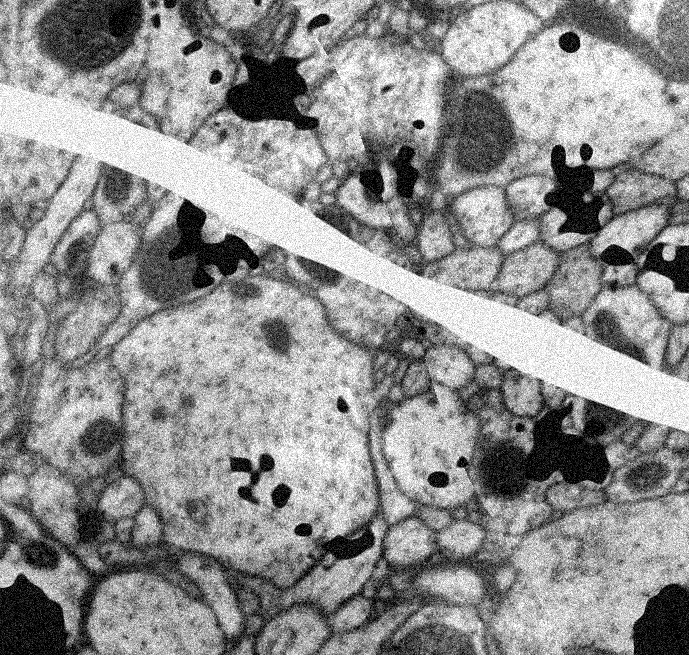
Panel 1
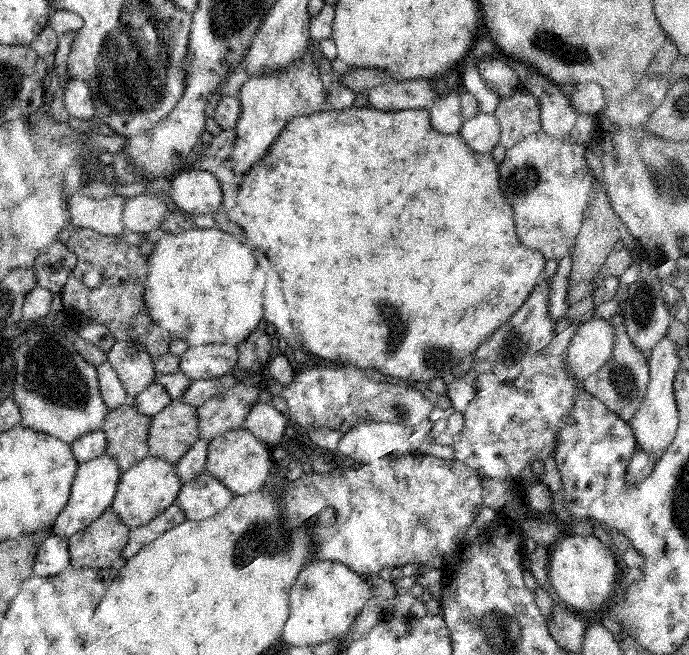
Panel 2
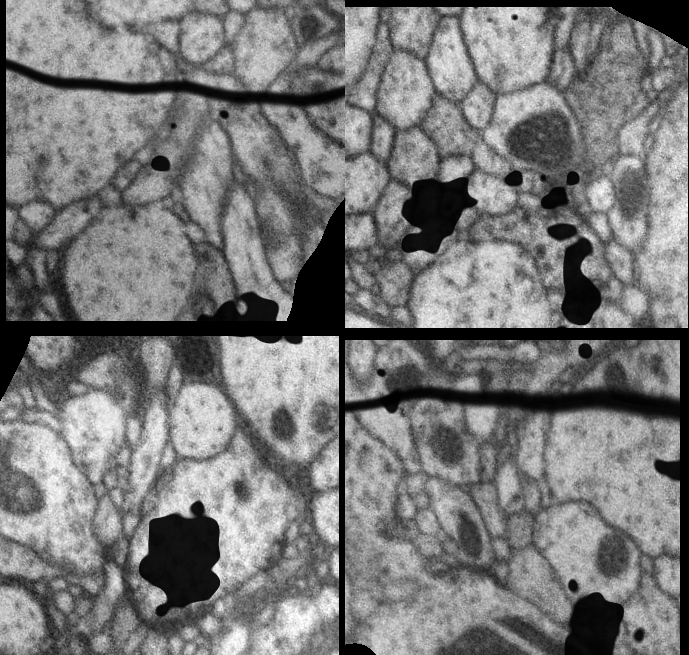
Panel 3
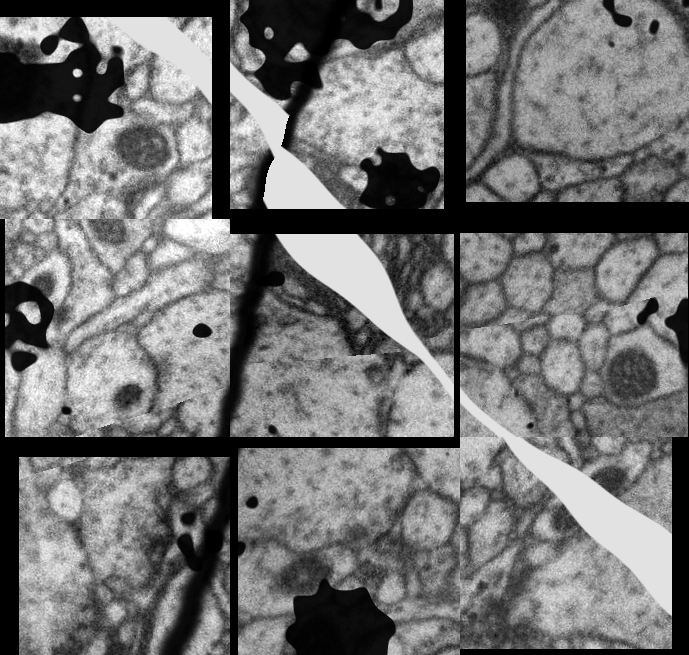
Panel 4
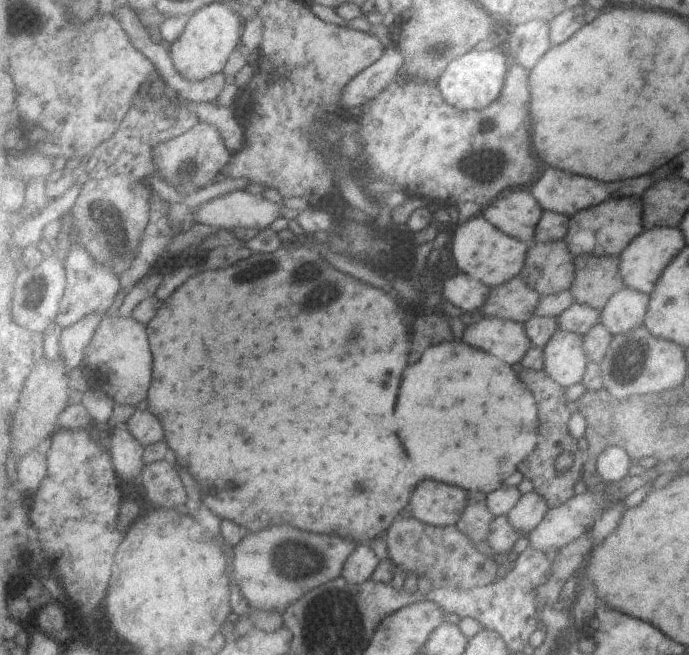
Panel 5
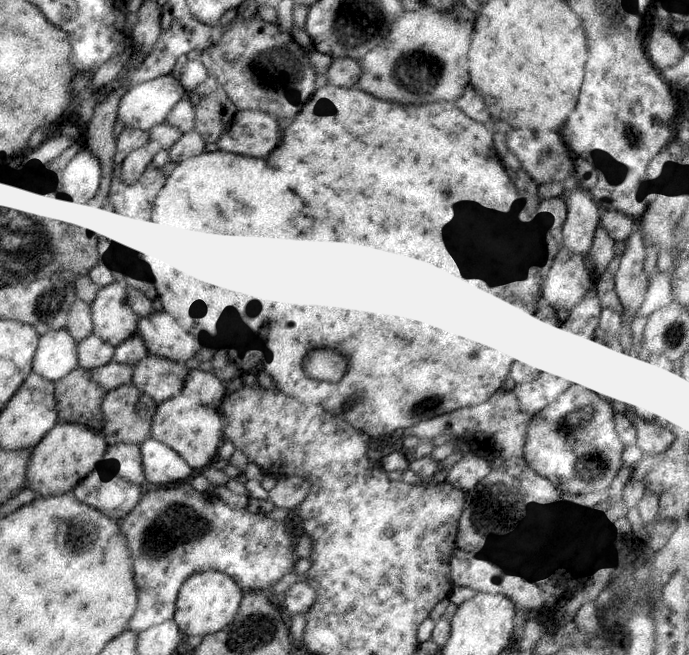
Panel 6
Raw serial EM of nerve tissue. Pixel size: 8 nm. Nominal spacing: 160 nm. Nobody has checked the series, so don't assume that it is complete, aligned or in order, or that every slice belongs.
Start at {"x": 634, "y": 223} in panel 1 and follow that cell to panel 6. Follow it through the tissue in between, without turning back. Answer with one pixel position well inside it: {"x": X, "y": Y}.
{"x": 27, "y": 414}

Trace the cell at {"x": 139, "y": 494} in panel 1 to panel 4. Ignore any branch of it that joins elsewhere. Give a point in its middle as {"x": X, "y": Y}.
{"x": 194, "y": 469}

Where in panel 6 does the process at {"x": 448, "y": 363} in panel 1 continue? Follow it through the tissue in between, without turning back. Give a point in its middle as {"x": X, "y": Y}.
{"x": 160, "y": 334}

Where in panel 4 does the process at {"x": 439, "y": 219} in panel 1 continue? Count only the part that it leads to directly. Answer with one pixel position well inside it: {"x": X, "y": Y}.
{"x": 442, "y": 288}

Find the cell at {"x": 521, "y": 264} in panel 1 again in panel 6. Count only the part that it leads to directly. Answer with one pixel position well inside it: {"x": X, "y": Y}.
{"x": 125, "y": 412}

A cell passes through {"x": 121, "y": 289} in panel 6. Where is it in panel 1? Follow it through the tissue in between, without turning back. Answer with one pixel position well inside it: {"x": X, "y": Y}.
{"x": 523, "y": 388}

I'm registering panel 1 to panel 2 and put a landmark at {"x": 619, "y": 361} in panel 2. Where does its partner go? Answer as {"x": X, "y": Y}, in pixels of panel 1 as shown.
{"x": 112, "y": 224}

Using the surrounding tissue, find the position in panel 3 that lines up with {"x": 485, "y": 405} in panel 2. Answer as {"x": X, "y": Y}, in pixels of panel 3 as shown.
{"x": 526, "y": 369}

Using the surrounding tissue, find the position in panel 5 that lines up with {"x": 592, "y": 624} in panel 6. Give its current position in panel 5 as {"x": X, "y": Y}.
{"x": 87, "y": 55}

